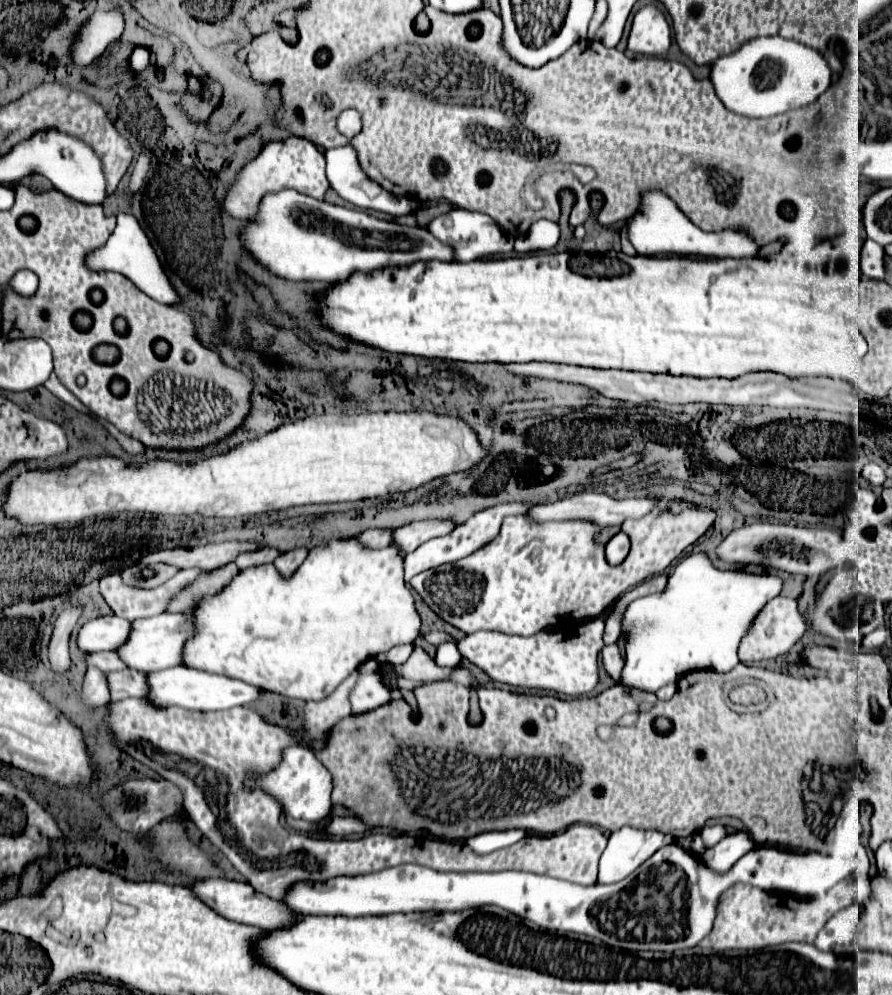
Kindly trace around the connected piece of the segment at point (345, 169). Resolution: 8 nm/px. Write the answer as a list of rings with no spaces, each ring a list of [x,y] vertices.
[[[343,145],[343,147],[335,147],[335,149],[327,149],[325,151],[327,157],[327,179],[331,183],[331,187],[349,203],[361,207],[361,209],[375,209],[375,211],[383,211],[395,217],[401,215],[409,215],[415,211],[415,207],[407,201],[407,197],[395,197],[389,191],[385,191],[381,185],[377,185],[373,179],[369,179],[365,175],[365,171],[359,165],[359,157],[357,151],[351,145]]]

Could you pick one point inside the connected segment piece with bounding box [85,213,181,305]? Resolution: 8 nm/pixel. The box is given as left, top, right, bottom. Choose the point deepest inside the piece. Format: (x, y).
(128, 251)

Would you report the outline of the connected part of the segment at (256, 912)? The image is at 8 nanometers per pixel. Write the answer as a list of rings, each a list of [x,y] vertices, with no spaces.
[[[203,879],[193,885],[193,891],[203,903],[207,903],[219,915],[223,915],[231,921],[237,921],[237,923],[255,925],[263,931],[277,931],[283,927],[291,927],[299,917],[283,901],[275,901],[275,899],[255,891],[249,883],[239,883],[239,881],[229,881],[229,879]]]

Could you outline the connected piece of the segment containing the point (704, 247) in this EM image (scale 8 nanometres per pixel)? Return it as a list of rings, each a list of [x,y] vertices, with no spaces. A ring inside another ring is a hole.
[[[659,189],[643,191],[639,209],[627,223],[627,239],[637,249],[639,255],[703,255],[703,257],[755,257],[759,245],[741,231],[723,231],[723,233],[705,233],[699,227],[691,225],[671,197]]]

